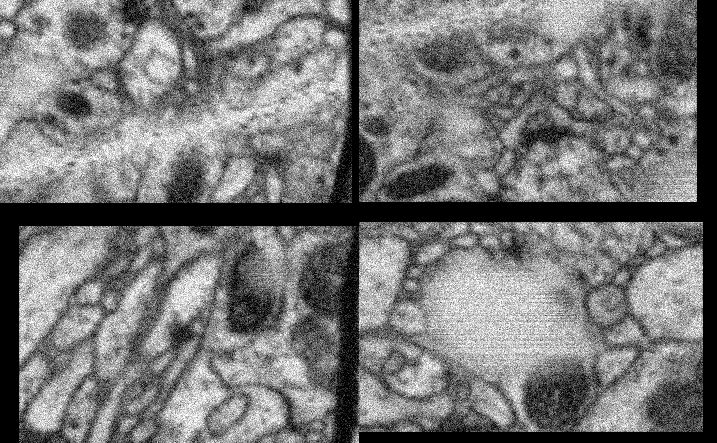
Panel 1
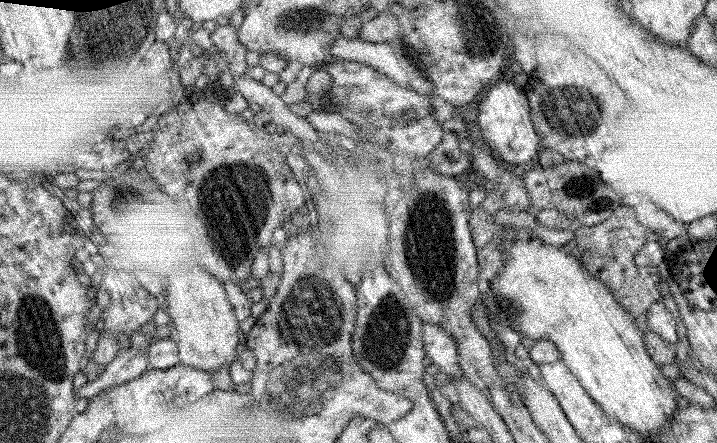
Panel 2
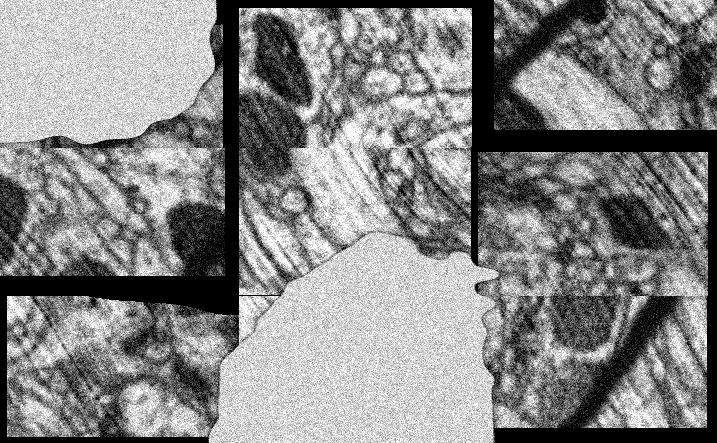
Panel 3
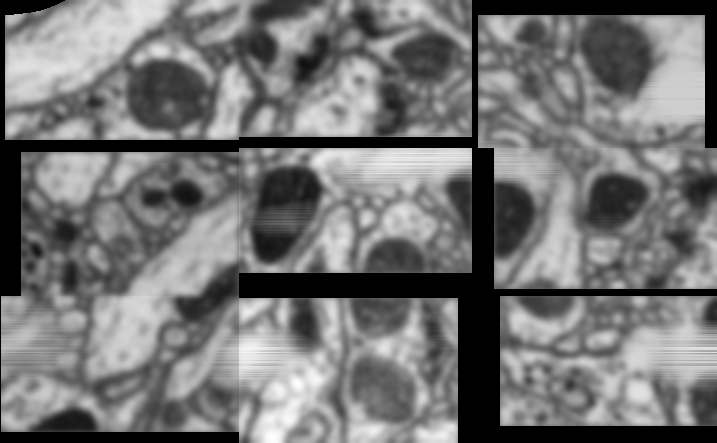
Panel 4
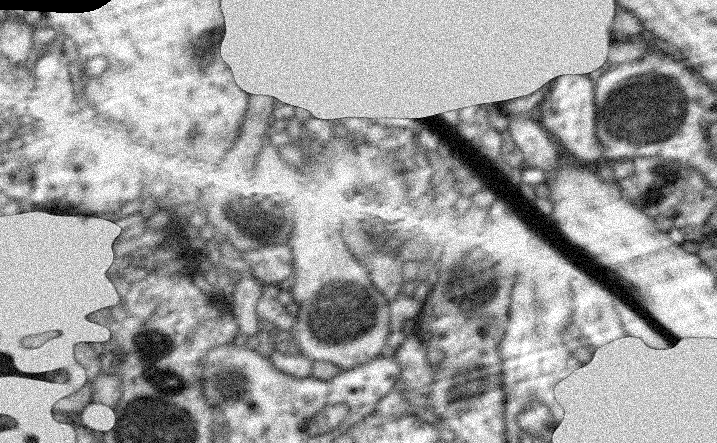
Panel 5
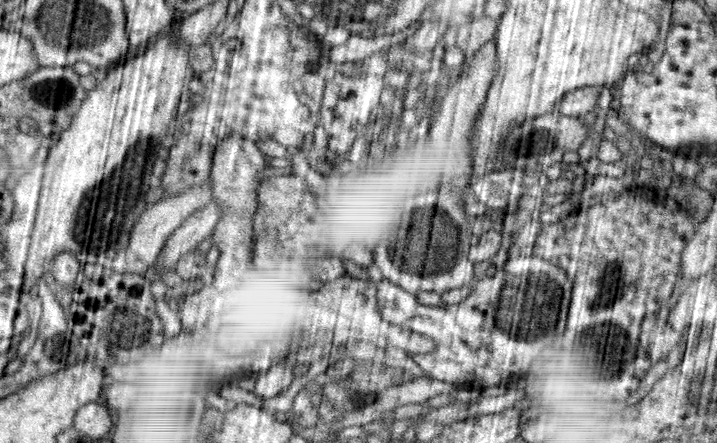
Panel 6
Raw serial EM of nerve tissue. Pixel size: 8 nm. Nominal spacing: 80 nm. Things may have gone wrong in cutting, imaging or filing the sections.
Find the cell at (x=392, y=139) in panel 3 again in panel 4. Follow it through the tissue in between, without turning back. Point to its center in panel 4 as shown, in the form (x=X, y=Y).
(x=621, y=385)

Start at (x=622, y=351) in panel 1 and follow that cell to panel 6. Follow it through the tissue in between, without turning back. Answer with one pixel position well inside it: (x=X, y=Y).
(x=699, y=304)

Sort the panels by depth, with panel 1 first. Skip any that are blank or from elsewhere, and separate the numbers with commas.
1, 2, 3, 4, 5, 6

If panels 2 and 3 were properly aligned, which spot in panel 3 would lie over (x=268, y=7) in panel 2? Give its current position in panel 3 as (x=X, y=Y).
(x=72, y=327)

